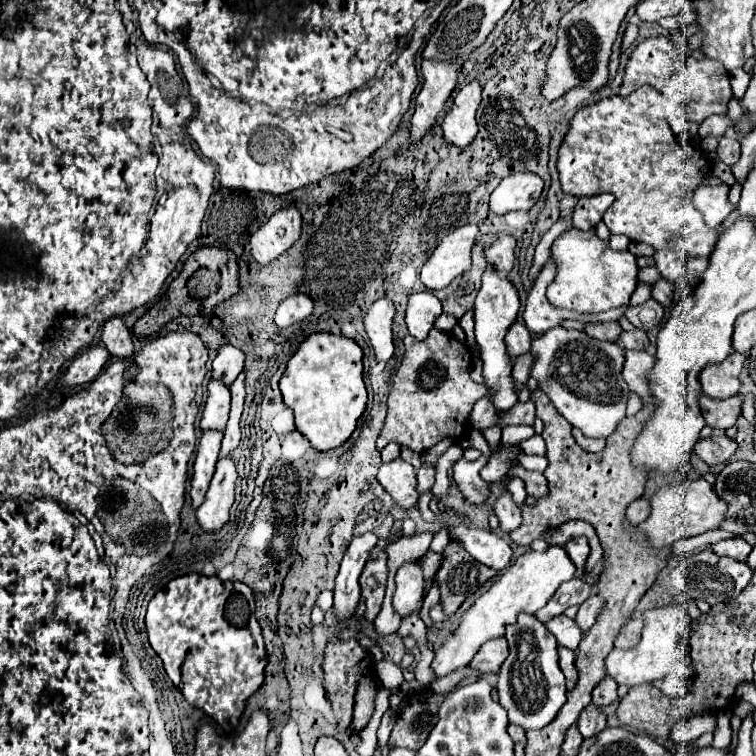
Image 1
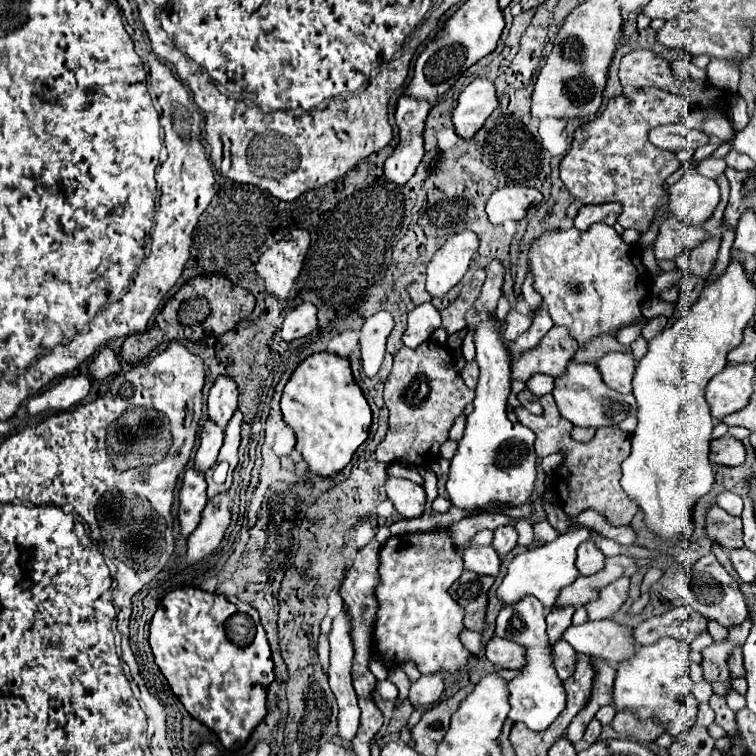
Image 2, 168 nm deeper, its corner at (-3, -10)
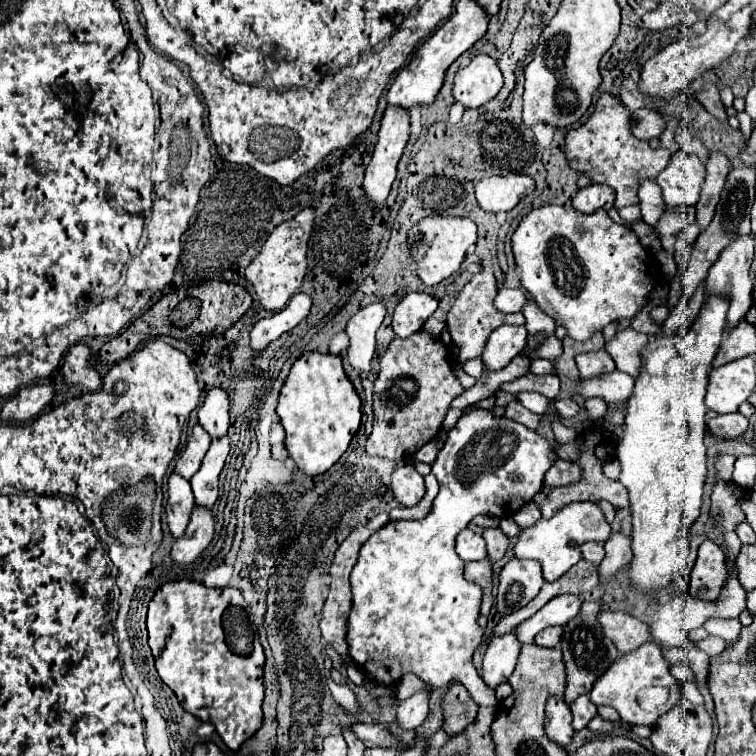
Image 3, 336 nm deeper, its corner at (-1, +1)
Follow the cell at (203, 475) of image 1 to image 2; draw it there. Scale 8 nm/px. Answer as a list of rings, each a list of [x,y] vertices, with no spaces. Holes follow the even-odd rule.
[[[188,469],[182,479],[182,487],[178,489],[178,523],[180,523],[180,533],[188,537],[200,523],[202,509],[206,505],[206,495],[204,495],[204,475],[198,471]]]

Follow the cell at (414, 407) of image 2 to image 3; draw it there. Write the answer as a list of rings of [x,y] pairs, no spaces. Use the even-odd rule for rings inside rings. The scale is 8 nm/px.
[[[420,330],[410,338],[394,338],[380,358],[380,372],[374,386],[374,428],[366,440],[366,452],[370,456],[382,456],[390,460],[398,460],[402,456],[414,456],[424,444],[436,438],[442,430],[442,422],[450,408],[450,402],[460,396],[464,388],[452,374],[452,366],[448,362],[448,348],[432,334]]]

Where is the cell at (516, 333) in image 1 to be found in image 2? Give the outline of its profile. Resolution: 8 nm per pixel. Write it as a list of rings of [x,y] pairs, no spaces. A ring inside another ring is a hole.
[[[510,309],[504,319],[504,339],[510,341],[512,337],[522,335],[530,325],[532,325],[530,315],[524,315],[524,313],[518,313],[516,309]]]

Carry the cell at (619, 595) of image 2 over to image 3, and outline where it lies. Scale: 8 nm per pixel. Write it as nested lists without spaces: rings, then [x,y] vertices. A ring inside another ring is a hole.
[[[616,532],[610,536],[610,540],[604,544],[606,556],[598,566],[600,576],[604,578],[604,582],[612,582],[616,578],[616,574],[630,564],[630,556],[632,556],[632,548],[630,548],[630,538]]]

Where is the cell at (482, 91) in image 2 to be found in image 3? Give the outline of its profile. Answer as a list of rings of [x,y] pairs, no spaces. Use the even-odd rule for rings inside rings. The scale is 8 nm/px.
[[[478,54],[468,66],[458,70],[454,80],[454,100],[464,108],[480,108],[496,98],[504,80],[494,58]]]

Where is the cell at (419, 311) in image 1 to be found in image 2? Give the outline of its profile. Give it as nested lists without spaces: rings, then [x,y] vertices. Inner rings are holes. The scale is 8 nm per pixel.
[[[422,303],[408,313],[406,331],[402,335],[402,343],[410,349],[416,349],[424,343],[438,327],[440,327],[440,313],[432,303]]]

